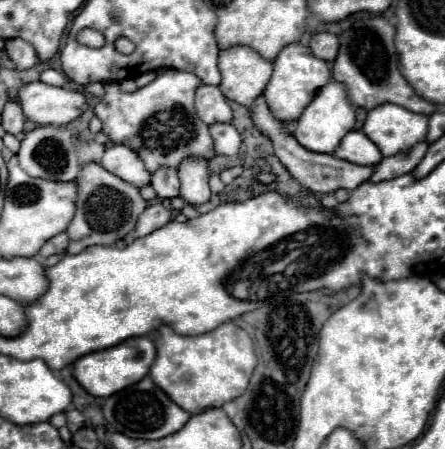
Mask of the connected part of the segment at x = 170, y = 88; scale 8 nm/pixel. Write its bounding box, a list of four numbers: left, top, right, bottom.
[93,70,217,174]

